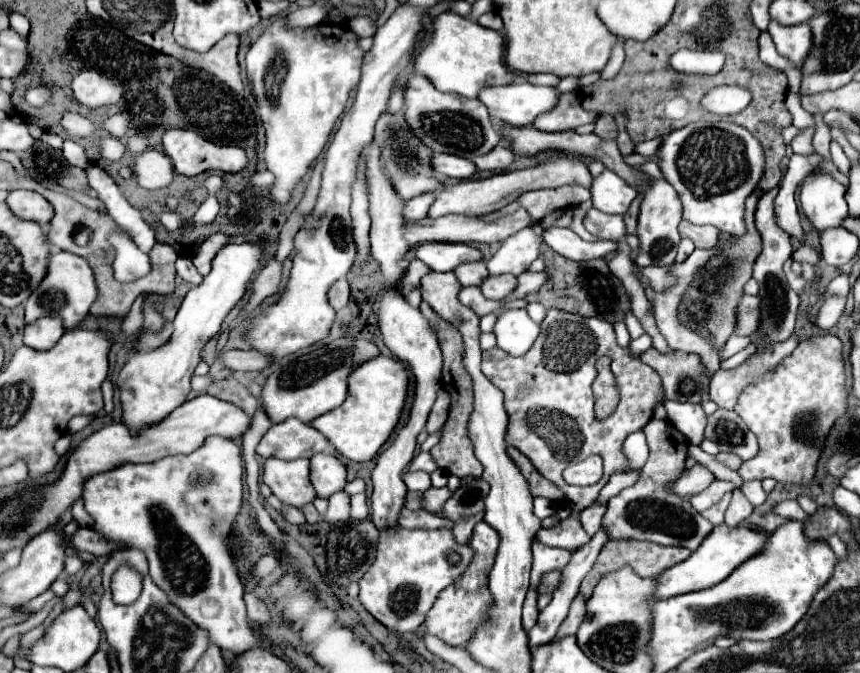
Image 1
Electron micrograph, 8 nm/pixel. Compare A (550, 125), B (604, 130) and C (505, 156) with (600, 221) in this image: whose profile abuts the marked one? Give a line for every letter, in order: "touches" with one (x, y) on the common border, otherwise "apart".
A: apart
B: apart
C: apart

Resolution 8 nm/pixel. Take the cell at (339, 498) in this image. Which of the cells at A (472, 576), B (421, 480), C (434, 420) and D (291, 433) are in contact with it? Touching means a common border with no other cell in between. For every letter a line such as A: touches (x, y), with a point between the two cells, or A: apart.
A: apart
B: apart
C: apart
D: apart

